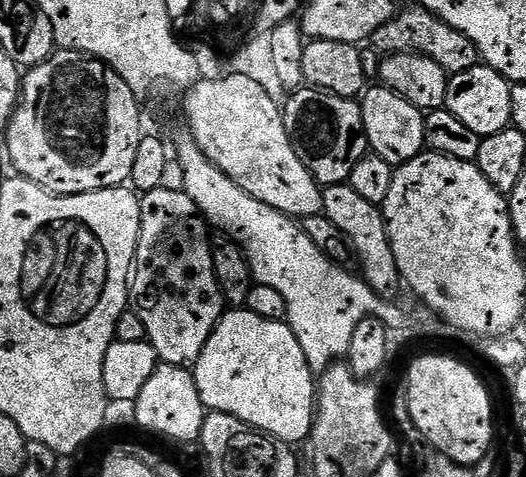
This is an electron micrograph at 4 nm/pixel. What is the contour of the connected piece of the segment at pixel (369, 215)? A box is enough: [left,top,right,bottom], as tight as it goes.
[323,183,401,295]

